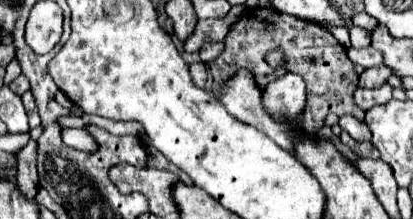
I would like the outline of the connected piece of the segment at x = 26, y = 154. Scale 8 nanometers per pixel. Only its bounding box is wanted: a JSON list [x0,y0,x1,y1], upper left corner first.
[16,139,38,201]

